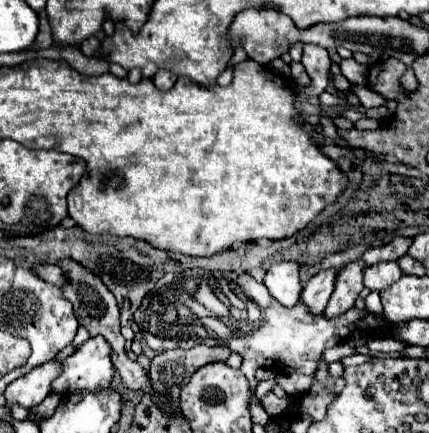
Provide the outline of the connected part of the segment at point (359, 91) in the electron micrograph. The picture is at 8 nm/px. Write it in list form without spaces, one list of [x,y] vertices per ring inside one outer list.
[[[354,85],[352,87],[352,91],[360,97],[360,103],[366,107],[366,109],[370,109],[370,107],[382,107],[382,105],[386,105],[386,97],[382,97],[380,93],[376,93],[376,91],[366,91],[368,87],[358,87],[358,85]]]

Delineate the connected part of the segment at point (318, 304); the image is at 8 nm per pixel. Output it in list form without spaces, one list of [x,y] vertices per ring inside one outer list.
[[[328,269],[328,271],[322,271],[322,273],[314,275],[306,283],[306,287],[302,289],[300,303],[304,303],[312,315],[322,315],[324,313],[326,303],[330,299],[330,293],[334,289],[334,279],[336,279],[336,271]]]

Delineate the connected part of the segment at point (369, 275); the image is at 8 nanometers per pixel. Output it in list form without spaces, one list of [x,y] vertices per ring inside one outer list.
[[[378,263],[374,267],[364,269],[364,287],[370,291],[382,291],[394,281],[402,277],[402,271],[398,269],[398,263]]]

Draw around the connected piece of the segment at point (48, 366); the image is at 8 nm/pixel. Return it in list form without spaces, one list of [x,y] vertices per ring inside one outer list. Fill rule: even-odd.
[[[50,361],[34,367],[28,375],[18,377],[4,391],[6,403],[28,407],[28,409],[42,403],[50,393],[52,379],[60,375],[60,369],[62,369],[62,363]]]

